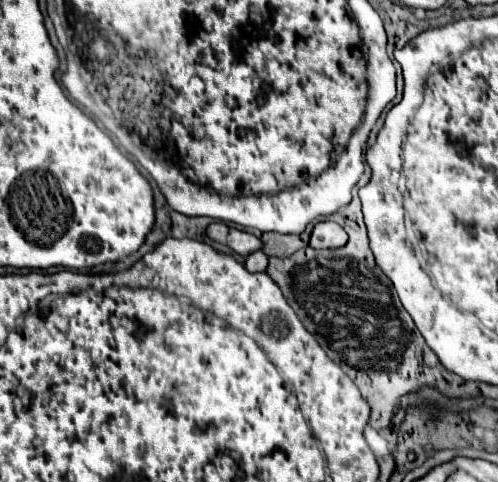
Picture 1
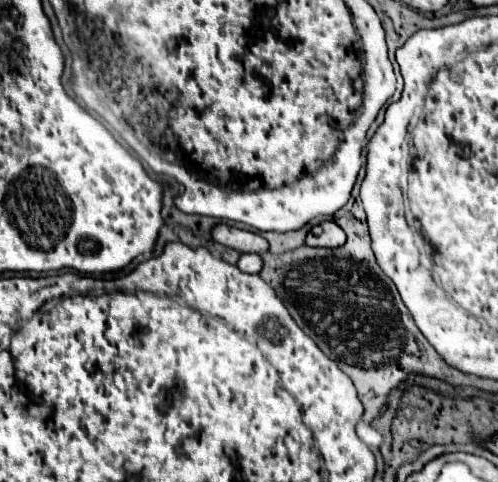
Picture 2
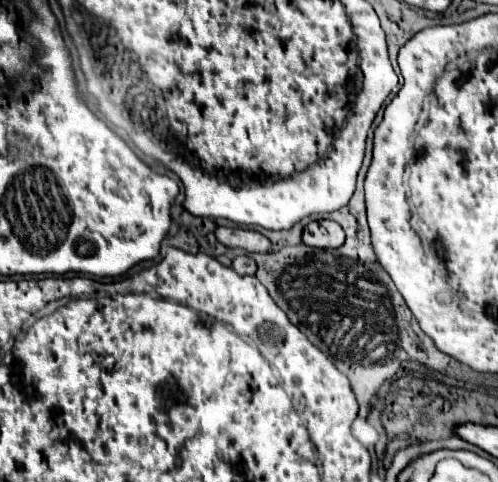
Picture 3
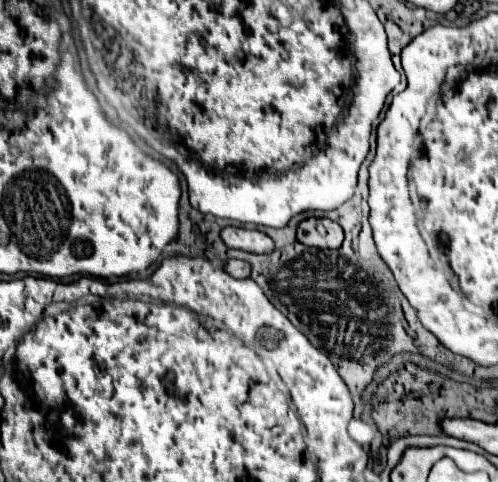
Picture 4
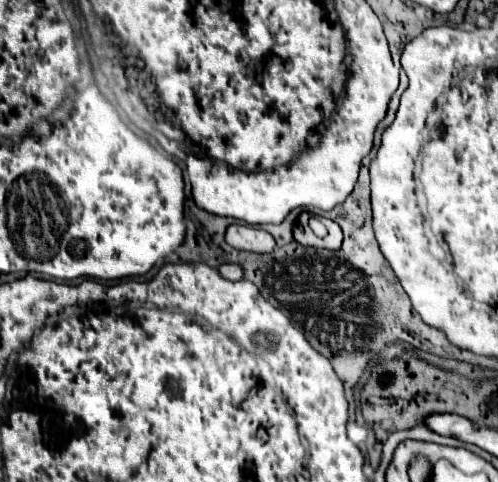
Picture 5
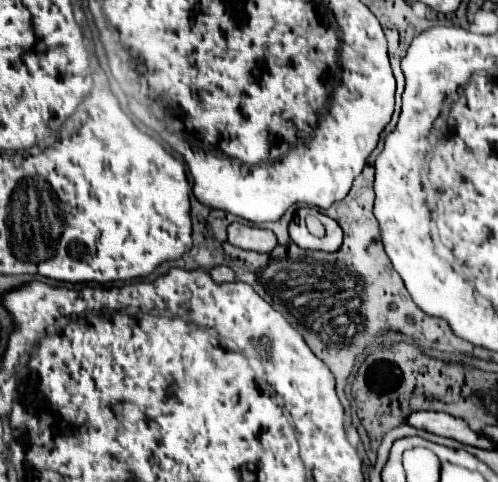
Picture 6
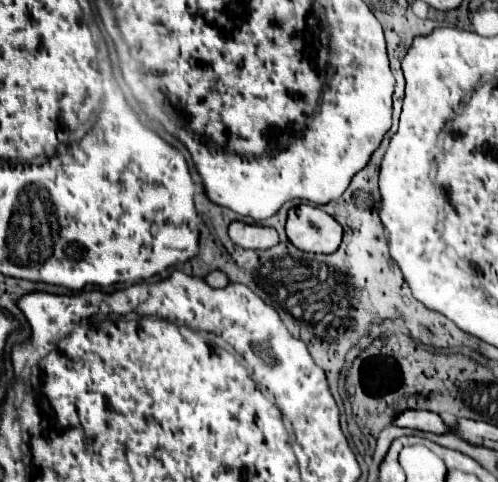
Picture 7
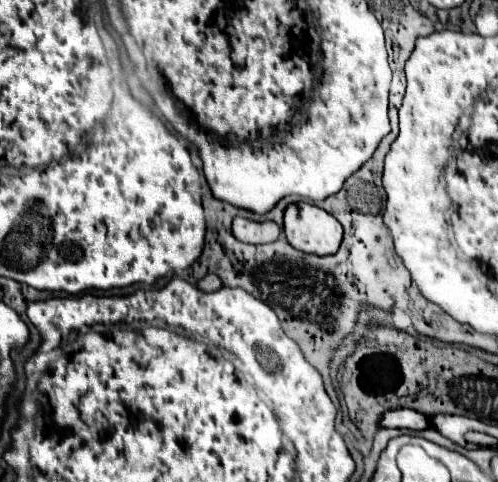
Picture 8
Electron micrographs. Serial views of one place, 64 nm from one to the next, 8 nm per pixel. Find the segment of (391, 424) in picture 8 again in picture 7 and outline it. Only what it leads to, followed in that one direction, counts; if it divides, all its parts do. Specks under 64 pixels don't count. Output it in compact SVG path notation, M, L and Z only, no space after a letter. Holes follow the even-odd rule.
M424 410L400 412L392 420L392 424L404 426L404 428L414 428L414 430L424 430L424 432L436 432L436 434L450 432L450 426L440 416L436 416L434 412L424 412Z

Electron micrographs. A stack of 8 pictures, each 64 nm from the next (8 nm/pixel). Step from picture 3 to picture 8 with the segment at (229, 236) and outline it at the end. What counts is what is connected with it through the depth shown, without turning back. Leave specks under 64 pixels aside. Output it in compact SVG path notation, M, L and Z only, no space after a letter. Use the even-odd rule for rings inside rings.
M236 216L234 224L232 224L232 232L242 242L266 244L266 242L272 242L272 240L276 240L280 236L280 226L276 222L272 222L272 220L254 222L250 218Z

